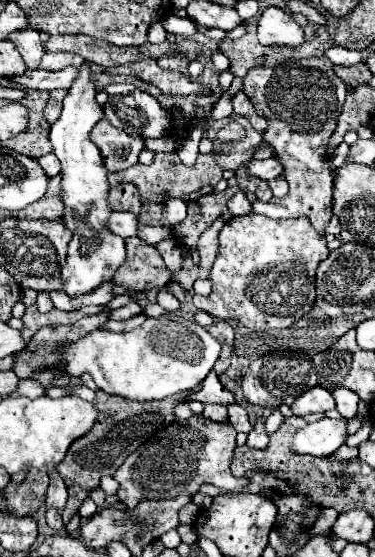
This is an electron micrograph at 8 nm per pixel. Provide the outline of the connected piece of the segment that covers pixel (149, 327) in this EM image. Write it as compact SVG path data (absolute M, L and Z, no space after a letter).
M163 313L157 319L147 319L145 325L129 333L95 329L79 341L67 345L59 359L67 361L67 373L73 377L81 373L91 373L99 389L135 401L147 401L165 399L195 389L213 369L219 353L221 343L211 337L209 331L197 321L179 317L177 313Z

